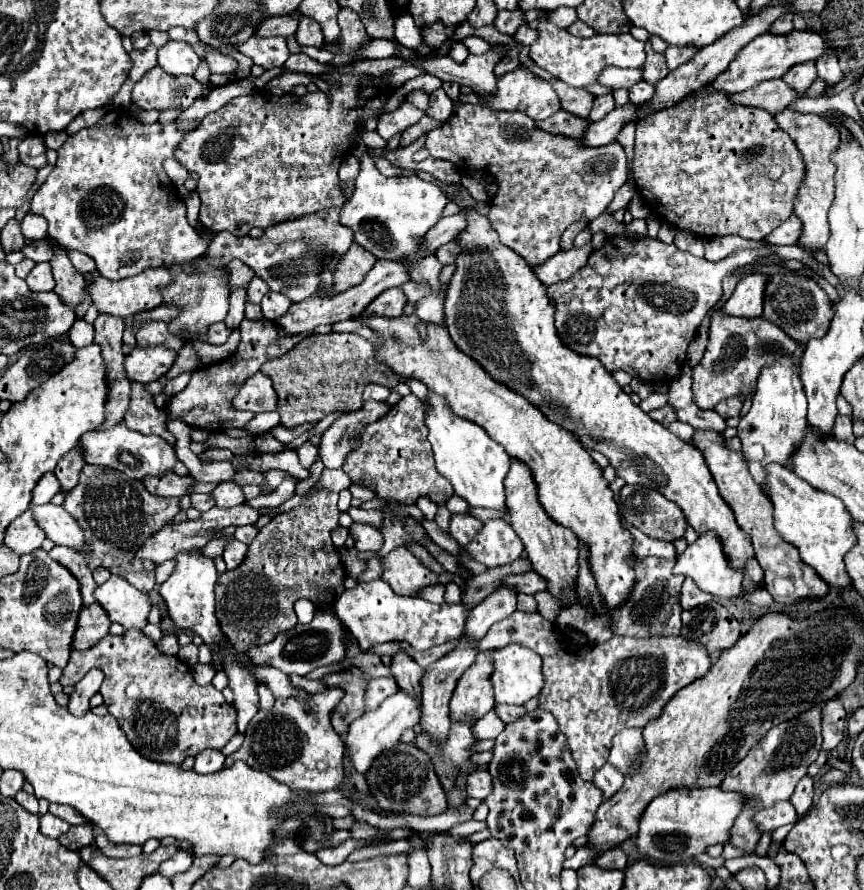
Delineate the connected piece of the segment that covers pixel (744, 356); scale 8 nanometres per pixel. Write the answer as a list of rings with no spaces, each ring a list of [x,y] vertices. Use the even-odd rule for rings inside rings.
[[[713,309],[707,351],[703,359],[693,367],[693,371],[701,371],[701,387],[693,387],[693,399],[697,407],[713,409],[723,399],[729,397],[747,399],[755,395],[761,369],[773,365],[783,355],[789,355],[799,369],[803,347],[795,339],[789,339],[789,335],[781,331],[781,327],[765,321],[763,317],[729,319],[729,315],[725,315],[721,309]]]

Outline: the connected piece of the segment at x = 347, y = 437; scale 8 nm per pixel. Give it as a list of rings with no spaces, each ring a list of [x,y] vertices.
[[[365,401],[361,409],[339,415],[319,441],[319,459],[323,465],[327,469],[341,469],[347,455],[359,447],[359,435],[365,427],[387,415],[389,409],[391,405],[383,401]]]

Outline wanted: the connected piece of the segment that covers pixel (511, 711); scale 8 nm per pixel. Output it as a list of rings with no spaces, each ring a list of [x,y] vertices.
[[[495,705],[495,713],[503,723],[511,723],[513,719],[519,719],[525,713],[525,707],[519,707],[519,705]]]

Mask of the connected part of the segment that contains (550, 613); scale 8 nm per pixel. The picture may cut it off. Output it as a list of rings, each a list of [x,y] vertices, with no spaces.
[[[545,591],[539,593],[535,599],[537,599],[537,605],[539,605],[539,613],[543,617],[549,617],[549,621],[553,621],[557,617],[557,613],[561,611],[559,603],[555,603],[555,599],[551,595],[547,595]]]

